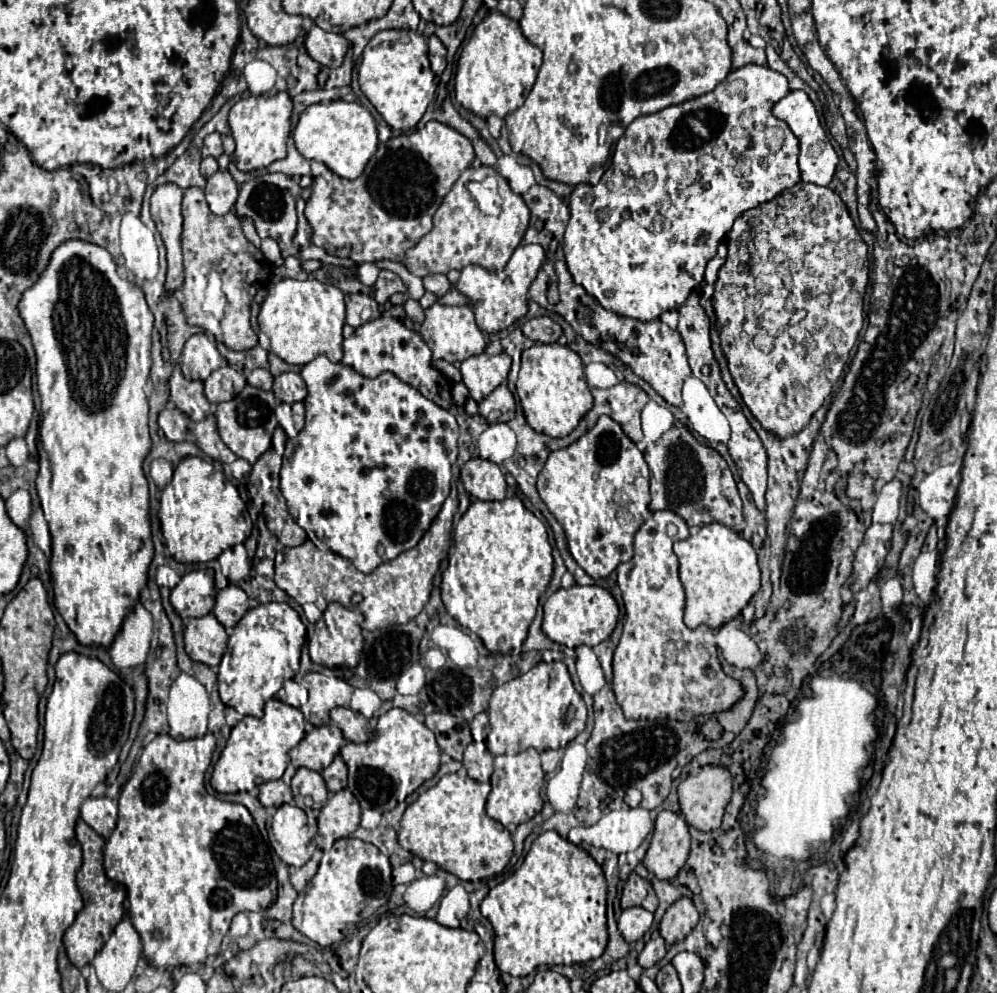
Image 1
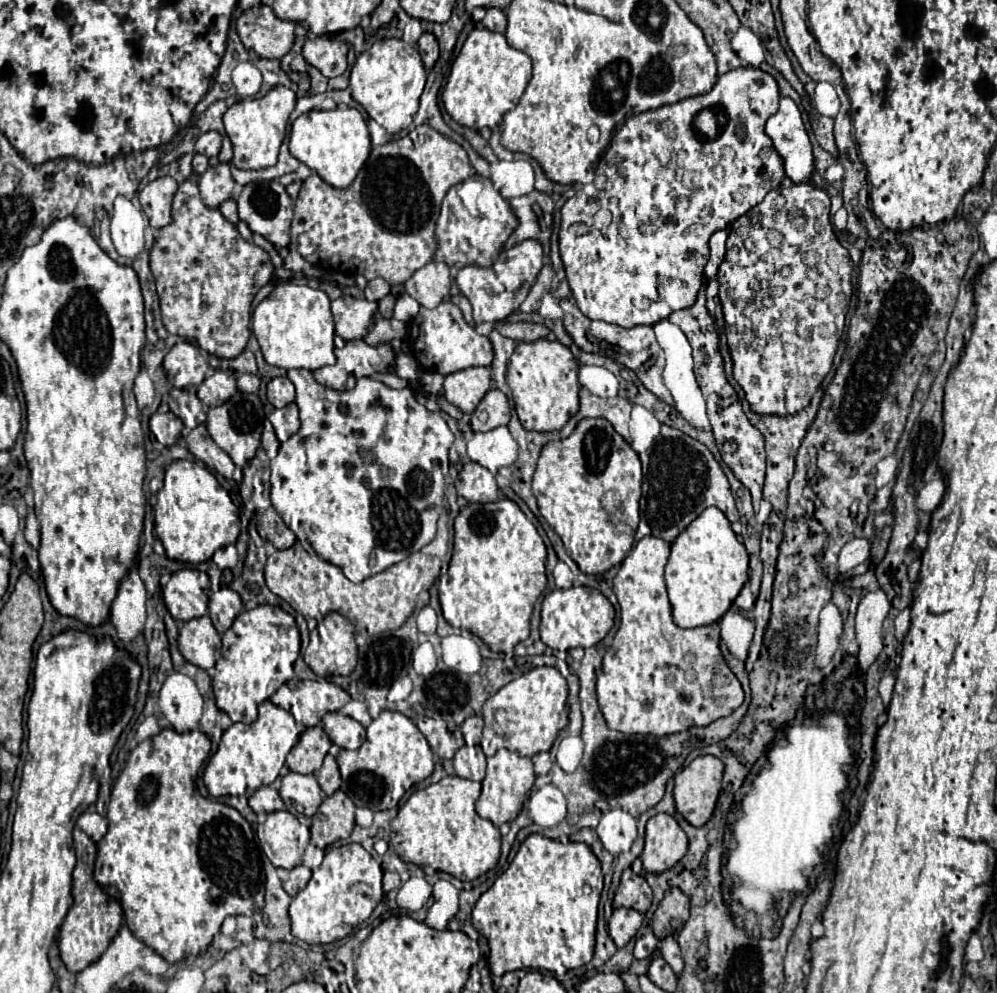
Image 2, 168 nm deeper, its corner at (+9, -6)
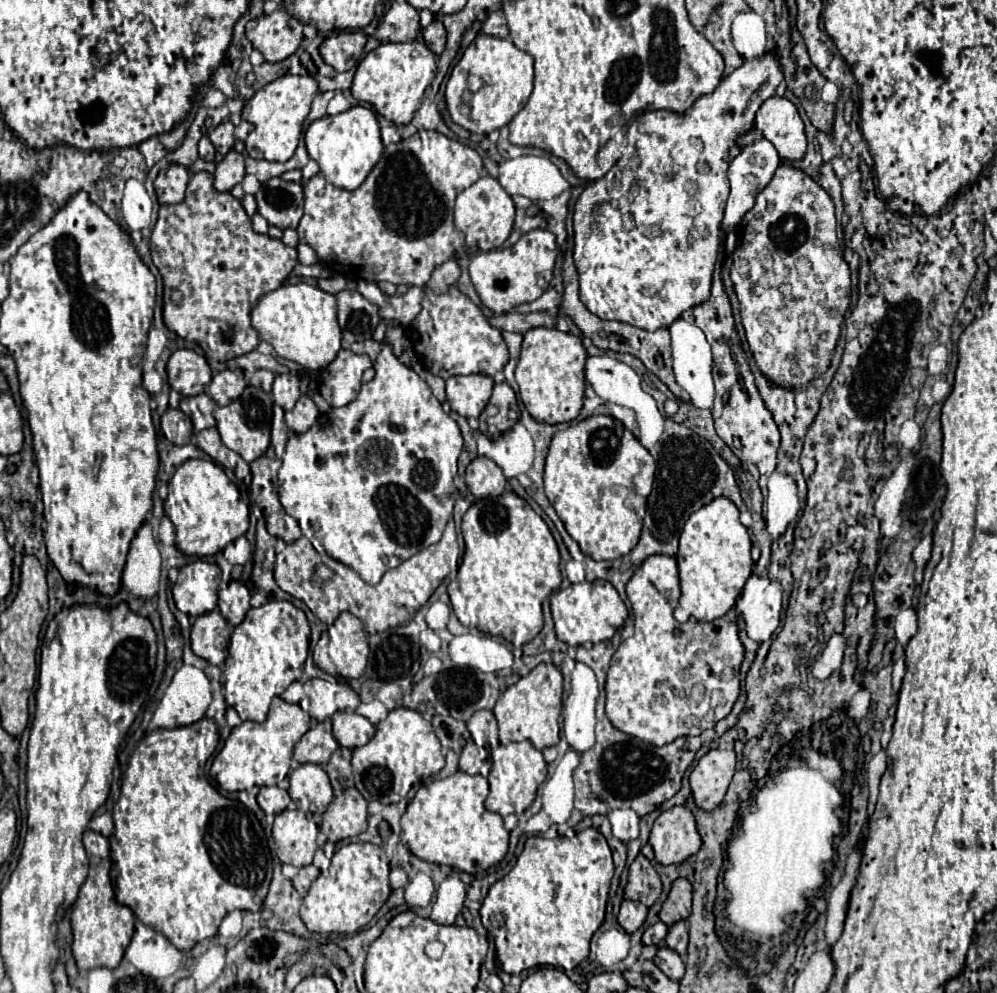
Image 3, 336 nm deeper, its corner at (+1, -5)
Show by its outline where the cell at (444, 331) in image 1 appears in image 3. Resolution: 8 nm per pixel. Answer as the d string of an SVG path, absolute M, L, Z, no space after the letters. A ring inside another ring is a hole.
M425 287L423 309L413 319L413 323L407 325L407 331L423 367L443 379L471 373L493 375L501 371L509 361L507 345L501 337L501 331L491 327L481 309L457 287L451 287L445 295L433 295Z

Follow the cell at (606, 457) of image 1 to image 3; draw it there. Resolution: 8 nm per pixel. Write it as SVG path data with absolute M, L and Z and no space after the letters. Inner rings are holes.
M595 415L553 435L543 475L545 495L585 555L593 561L613 561L627 555L639 541L656 468L655 459L621 421L609 415Z

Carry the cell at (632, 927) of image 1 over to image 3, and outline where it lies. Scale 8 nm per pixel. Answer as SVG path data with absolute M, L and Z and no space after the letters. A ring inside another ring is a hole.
M623 901L621 911L619 911L619 925L625 929L625 933L635 933L647 917L647 907L641 905L639 901Z

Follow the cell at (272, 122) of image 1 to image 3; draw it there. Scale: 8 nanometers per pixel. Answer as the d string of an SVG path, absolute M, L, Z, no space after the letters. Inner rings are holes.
M285 75L267 87L259 89L243 107L243 121L251 123L251 131L245 139L245 153L253 159L285 163L297 149L303 121L311 109L311 101L317 95L317 83L309 77Z

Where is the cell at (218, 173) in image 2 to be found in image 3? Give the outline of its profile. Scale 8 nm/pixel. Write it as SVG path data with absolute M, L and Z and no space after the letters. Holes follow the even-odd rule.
M229 151L225 159L215 169L215 189L217 191L231 191L237 183L241 183L245 177L245 163L243 155L237 151Z

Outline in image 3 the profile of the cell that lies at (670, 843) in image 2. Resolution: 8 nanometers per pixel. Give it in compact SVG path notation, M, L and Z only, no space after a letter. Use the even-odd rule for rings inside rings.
M671 807L663 811L651 829L649 845L661 865L679 865L699 851L701 837L695 819L687 807Z

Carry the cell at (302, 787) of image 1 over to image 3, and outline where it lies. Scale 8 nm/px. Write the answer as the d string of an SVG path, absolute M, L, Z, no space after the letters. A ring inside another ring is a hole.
M313 763L299 765L291 775L289 797L303 813L325 813L333 799L333 789L329 785L327 773Z

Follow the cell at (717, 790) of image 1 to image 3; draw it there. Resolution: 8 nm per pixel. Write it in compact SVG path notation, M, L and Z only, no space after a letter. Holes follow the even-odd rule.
M711 749L693 767L689 783L695 805L703 811L713 811L725 797L727 785L735 771L733 749Z

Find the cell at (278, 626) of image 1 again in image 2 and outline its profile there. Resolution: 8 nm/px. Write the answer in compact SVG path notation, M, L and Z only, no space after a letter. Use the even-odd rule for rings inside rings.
M263 604L241 612L233 626L223 634L223 654L217 660L211 682L217 708L227 712L233 722L255 722L257 706L269 700L279 686L293 678L293 664L299 658L299 644L301 640L295 618L279 606Z

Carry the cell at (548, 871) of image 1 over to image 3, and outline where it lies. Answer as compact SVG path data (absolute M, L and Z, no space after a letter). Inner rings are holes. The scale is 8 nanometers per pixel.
M593 827L577 833L573 839L529 837L515 867L503 879L491 885L481 905L481 921L495 941L497 959L503 971L509 975L519 975L521 971L537 965L553 965L569 971L585 961L589 955L589 941L605 919L605 903L611 877L611 849L605 837Z

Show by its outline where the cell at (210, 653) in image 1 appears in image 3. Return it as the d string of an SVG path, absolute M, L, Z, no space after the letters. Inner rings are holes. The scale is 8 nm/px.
M217 609L195 619L191 627L191 649L211 665L221 665L227 657L231 629Z

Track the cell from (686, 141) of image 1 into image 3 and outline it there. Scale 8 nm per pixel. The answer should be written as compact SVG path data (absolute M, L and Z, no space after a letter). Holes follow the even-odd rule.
M765 55L761 59L745 61L739 69L735 69L729 77L725 77L713 93L699 97L693 103L693 107L689 107L685 113L675 113L675 111L667 111L667 109L645 111L629 123L627 141L621 147L621 153L623 153L621 159L611 167L611 171L605 177L601 177L599 181L593 181L591 185L587 185L583 189L583 193L579 195L579 199L575 203L575 213L573 213L573 229L575 229L573 259L575 259L577 273L579 273L581 301L585 303L585 307L591 313L595 313L599 319L623 321L623 323L629 323L629 325L639 327L639 329L655 331L655 329L661 329L661 327L669 327L683 311L687 311L689 307L699 305L699 303L709 299L711 273L713 273L717 249L719 249L719 231L721 231L721 221L723 221L723 215L725 215L725 201L729 197L729 177L727 177L729 161L733 161L733 157L737 157L737 153L741 153L741 145L737 143L737 139L743 137L745 133L749 133L749 129L755 127L757 109L769 97L775 97L775 91L777 91L781 81L783 81L783 73L781 73L779 61L773 55Z

